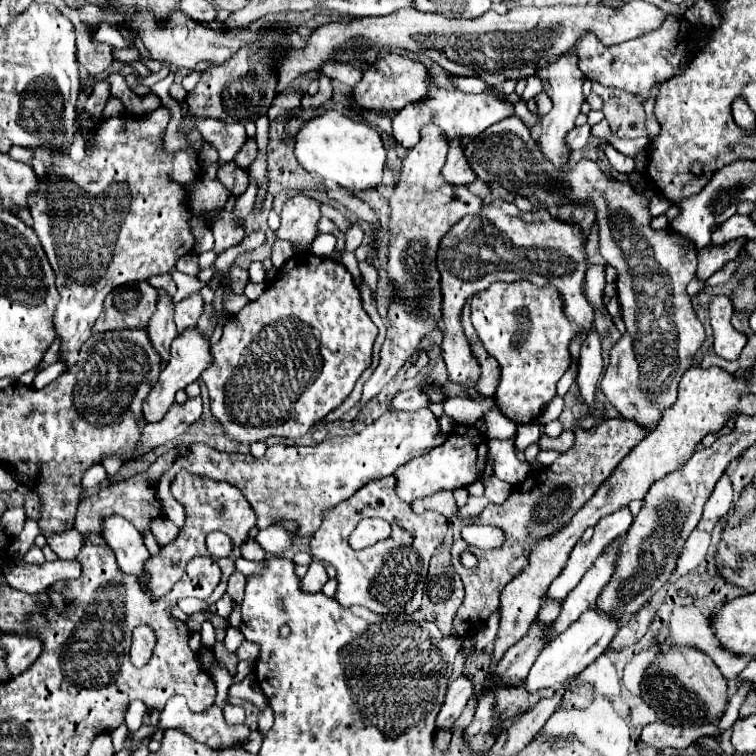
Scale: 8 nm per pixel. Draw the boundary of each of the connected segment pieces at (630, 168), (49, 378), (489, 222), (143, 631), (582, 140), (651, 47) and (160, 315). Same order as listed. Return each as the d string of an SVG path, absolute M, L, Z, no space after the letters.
M608 143L598 145L598 149L606 155L608 163L610 163L618 173L622 173L622 175L626 175L626 177L630 177L630 175L634 173L634 159L632 159L632 157L626 157L626 155L618 153L618 151L616 151L612 145L608 145Z
M50 365L50 367L46 367L46 369L42 369L38 375L36 375L36 379L34 379L34 389L44 389L48 383L52 383L56 377L60 377L60 373L64 373L66 369L64 369L64 365Z
M496 199L490 205L484 205L478 213L462 217L442 237L436 255L436 267L440 273L442 287L442 359L448 367L448 379L460 385L462 391L474 401L482 401L484 395L476 389L480 379L480 365L472 355L470 343L462 333L460 325L460 311L468 297L488 289L496 281L512 283L516 279L526 279L534 285L558 287L564 299L566 315L572 321L588 329L594 319L594 311L582 295L586 257L584 243L580 239L580 227L556 221L546 209L540 207L536 207L530 213L522 213L514 203Z
M148 625L134 629L132 645L130 645L130 661L132 661L132 665L134 667L144 667L150 661L154 647L156 647L156 635Z
M582 125L582 127L574 127L568 137L566 137L566 143L572 151L576 149L582 149L586 145L586 141L590 139L590 125Z
M670 17L664 21L662 29L656 29L656 33L646 33L644 37L624 41L620 45L606 47L596 37L584 37L584 41L578 41L574 45L574 53L578 55L578 67L580 71L598 85L610 87L610 89L622 89L640 97L650 95L650 89L656 81L668 79L676 75L680 69L686 69L686 65L694 57L696 49L696 31L692 31L692 25L684 17Z
M164 293L164 297L160 297L160 309L156 309L156 313L152 315L152 321L148 323L146 333L150 337L152 347L160 355L160 359L168 361L170 345L178 337L176 325L172 325L172 301L170 301L168 293Z

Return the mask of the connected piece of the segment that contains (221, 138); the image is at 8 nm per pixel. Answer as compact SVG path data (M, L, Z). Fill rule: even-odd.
M198 117L196 129L219 153L219 160L214 164L204 166L203 174L217 174L221 165L233 161L247 137L244 124L240 122L224 123L219 119Z

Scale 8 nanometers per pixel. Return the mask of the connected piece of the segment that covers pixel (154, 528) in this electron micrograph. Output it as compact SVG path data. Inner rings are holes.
M157 518L151 523L151 532L160 545L164 545L176 538L179 528L167 518Z

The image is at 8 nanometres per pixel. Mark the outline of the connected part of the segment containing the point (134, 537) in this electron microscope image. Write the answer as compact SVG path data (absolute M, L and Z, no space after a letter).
M110 515L102 521L102 537L116 553L118 567L128 575L144 579L144 561L150 557L150 553L140 531L124 517Z

